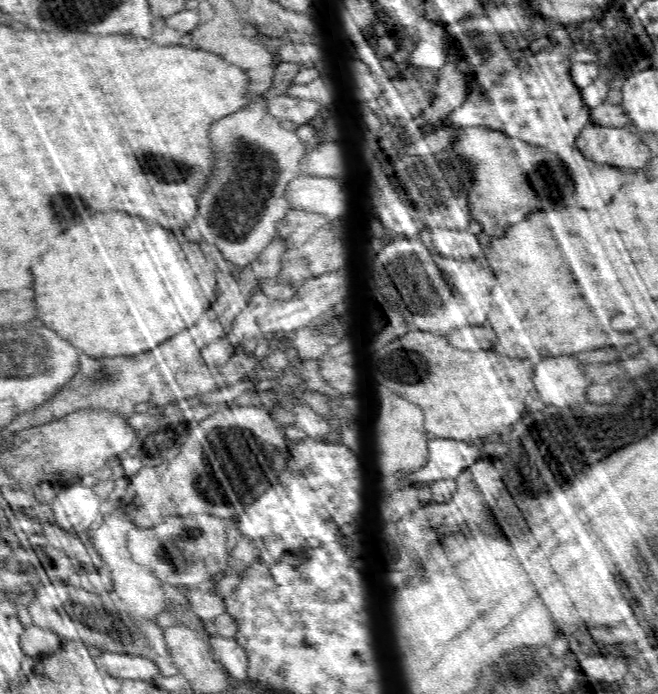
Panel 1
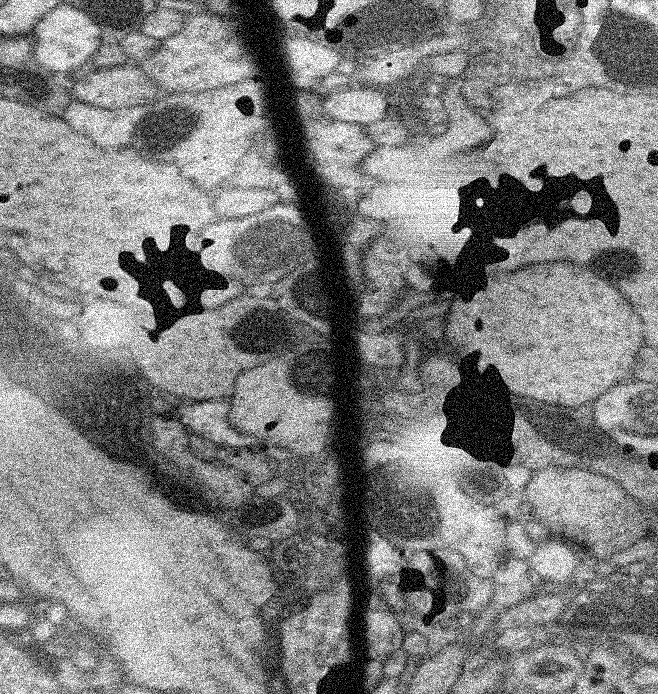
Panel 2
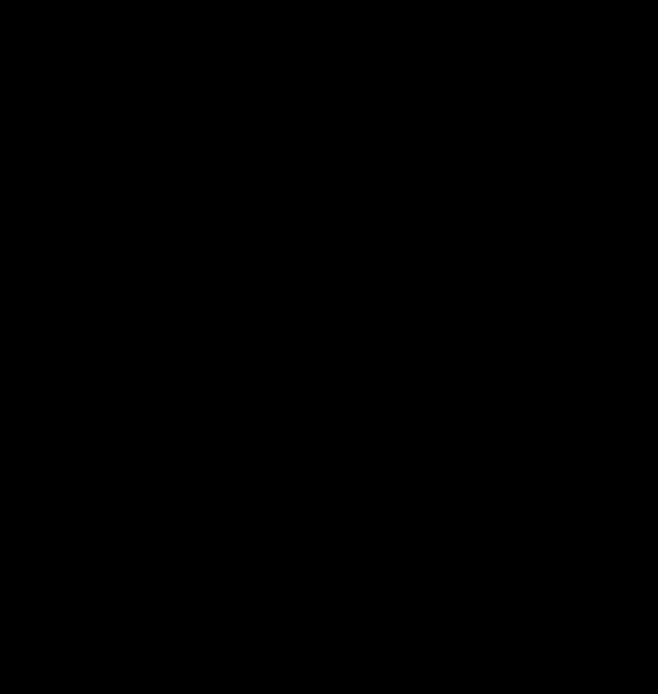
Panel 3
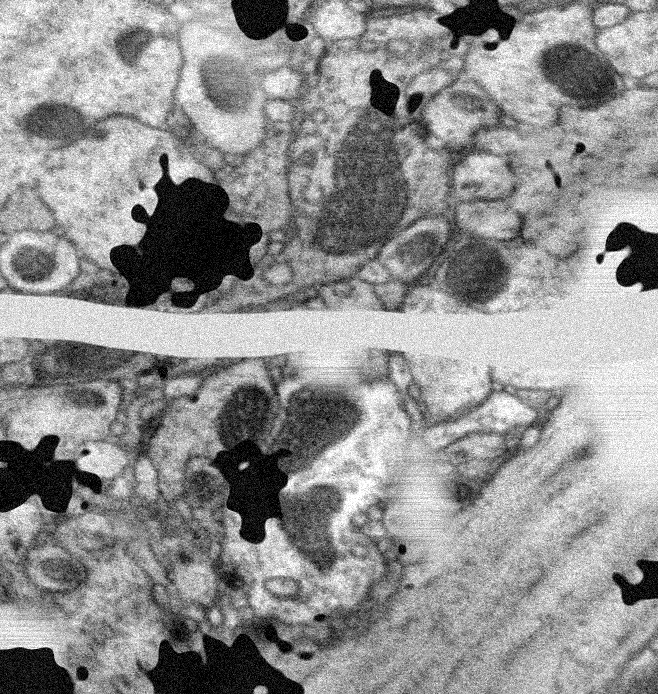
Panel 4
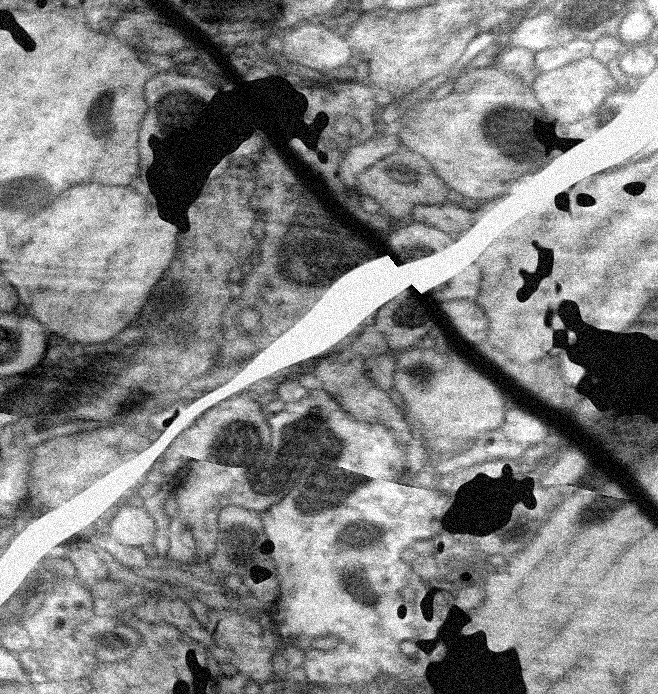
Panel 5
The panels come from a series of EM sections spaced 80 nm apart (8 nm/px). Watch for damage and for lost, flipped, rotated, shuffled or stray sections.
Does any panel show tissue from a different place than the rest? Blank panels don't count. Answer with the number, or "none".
none

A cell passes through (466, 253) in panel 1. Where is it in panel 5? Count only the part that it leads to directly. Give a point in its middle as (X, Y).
(448, 218)

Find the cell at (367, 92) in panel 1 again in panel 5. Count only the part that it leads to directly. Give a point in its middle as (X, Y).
(314, 47)

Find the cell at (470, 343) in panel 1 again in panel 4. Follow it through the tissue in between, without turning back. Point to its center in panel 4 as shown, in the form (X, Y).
(491, 218)

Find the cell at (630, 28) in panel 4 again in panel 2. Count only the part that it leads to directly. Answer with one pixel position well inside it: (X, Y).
(120, 87)

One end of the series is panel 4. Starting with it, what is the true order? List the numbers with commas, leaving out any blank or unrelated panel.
4, 5, 2, 1

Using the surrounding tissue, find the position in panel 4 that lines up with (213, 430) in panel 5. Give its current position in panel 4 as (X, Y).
(228, 390)

